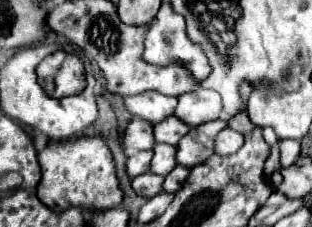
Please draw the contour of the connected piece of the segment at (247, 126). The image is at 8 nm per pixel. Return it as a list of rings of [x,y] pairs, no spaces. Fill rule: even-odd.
[[[240,112],[234,118],[230,118],[230,128],[236,130],[236,132],[240,132],[242,136],[248,136],[254,130],[254,124],[248,120],[248,116],[244,112]]]

